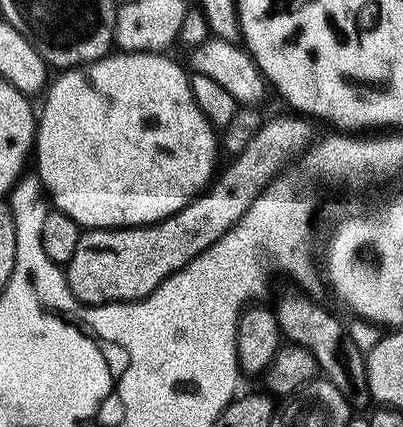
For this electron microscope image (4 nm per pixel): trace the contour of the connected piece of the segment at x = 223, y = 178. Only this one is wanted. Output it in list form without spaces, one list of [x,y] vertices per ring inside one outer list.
[[[294,112],[285,113],[279,118],[267,117],[248,146],[230,162],[231,166],[223,165],[214,181],[188,205],[180,208],[180,212],[159,222],[153,222],[151,226],[128,226],[112,230],[87,229],[83,232],[80,244],[76,244],[75,255],[64,268],[70,291],[87,306],[104,306],[107,302],[136,302],[139,298],[148,297],[160,284],[164,284],[164,280],[183,270],[188,263],[196,260],[196,256],[200,256],[200,252],[216,244],[216,240],[220,240],[220,236],[224,236],[239,222],[244,212],[252,208],[256,196],[264,193],[266,187],[285,171],[282,169],[294,157],[295,161],[315,141],[315,123],[309,117],[299,116]]]

